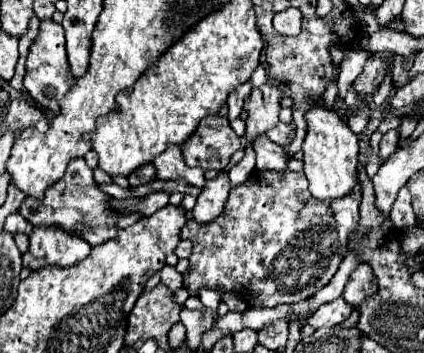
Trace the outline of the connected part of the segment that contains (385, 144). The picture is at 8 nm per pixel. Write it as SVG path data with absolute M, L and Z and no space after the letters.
M389 130L387 134L383 134L383 140L381 140L381 150L379 150L381 162L387 162L387 156L395 152L397 142L399 142L399 132L397 132L397 130Z

